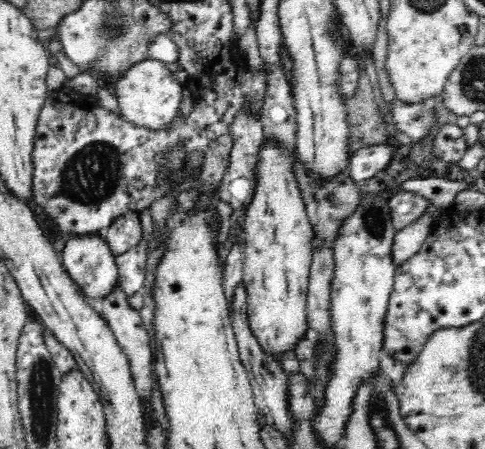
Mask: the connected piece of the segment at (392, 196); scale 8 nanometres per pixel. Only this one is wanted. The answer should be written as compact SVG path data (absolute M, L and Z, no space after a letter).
M401 190L387 194L387 199L391 211L392 225L397 231L414 224L422 216L426 216L428 207L431 206L431 203L423 196Z

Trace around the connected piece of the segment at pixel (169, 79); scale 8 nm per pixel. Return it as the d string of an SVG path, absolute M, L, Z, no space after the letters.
M146 58L134 63L134 66L130 66L126 72L122 72L116 82L114 92L124 119L136 126L160 130L160 128L166 128L179 115L184 86L174 77L173 72L166 67L165 63Z

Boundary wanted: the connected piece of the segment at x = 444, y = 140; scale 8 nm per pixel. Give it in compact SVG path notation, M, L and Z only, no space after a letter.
M450 123L444 124L434 138L432 152L447 164L458 163L469 147L462 128Z

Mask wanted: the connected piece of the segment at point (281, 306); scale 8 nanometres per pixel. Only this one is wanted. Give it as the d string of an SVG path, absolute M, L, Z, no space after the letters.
M266 141L260 151L260 162L256 172L256 192L252 202L246 208L243 222L244 268L243 283L248 291L247 316L254 337L262 347L262 353L270 355L274 361L282 352L290 352L296 348L304 334L311 335L308 318L307 292L313 252L317 248L316 235L307 216L303 199L292 168L292 157L288 151L276 143Z

